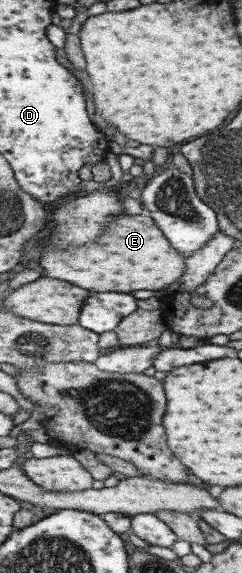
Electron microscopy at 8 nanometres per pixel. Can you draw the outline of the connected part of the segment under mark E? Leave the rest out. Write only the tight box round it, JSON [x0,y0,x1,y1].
[38,213,187,291]

